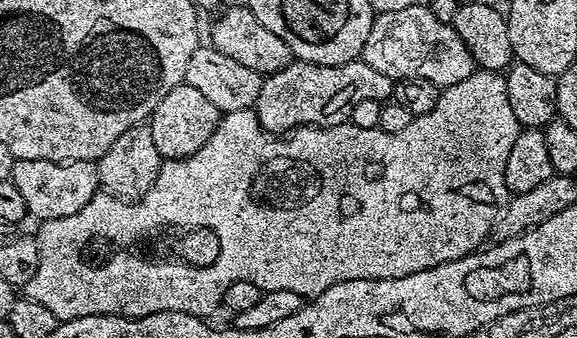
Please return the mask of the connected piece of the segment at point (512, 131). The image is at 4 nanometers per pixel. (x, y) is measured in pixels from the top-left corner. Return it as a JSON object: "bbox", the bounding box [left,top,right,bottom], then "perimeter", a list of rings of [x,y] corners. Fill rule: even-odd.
{"bbox":[25,69,520,321],"perimeter":[[[476,69],[465,81],[457,81],[457,85],[444,87],[440,90],[437,105],[424,115],[414,116],[401,133],[385,133],[379,126],[373,129],[357,129],[357,125],[345,122],[332,127],[296,127],[286,137],[272,135],[259,123],[254,110],[228,111],[220,118],[217,129],[197,153],[184,159],[169,159],[160,162],[157,181],[138,201],[119,199],[115,195],[100,193],[77,213],[69,217],[45,219],[38,224],[37,238],[41,261],[37,263],[37,273],[33,273],[33,281],[25,288],[26,298],[40,302],[56,315],[59,321],[76,319],[77,317],[93,317],[94,315],[116,315],[126,319],[149,317],[153,313],[189,313],[200,317],[211,317],[215,310],[220,310],[225,289],[233,285],[233,281],[253,281],[261,290],[290,289],[293,293],[301,293],[304,297],[314,297],[325,293],[333,285],[341,281],[357,281],[358,279],[392,279],[393,277],[409,277],[409,273],[421,273],[421,269],[436,267],[449,261],[457,261],[461,257],[478,251],[488,242],[497,217],[507,205],[509,192],[505,185],[505,161],[509,161],[509,153],[513,149],[513,141],[517,141],[520,133],[517,116],[509,109],[509,93],[506,78],[498,71]],[[164,219],[177,224],[208,224],[223,235],[223,259],[211,267],[211,271],[199,271],[181,267],[155,267],[155,263],[139,263],[136,257],[123,256],[121,259],[100,268],[87,267],[87,263],[79,260],[79,247],[84,243],[86,235],[99,234],[116,236],[119,240],[135,240],[143,236],[153,227],[153,221]]]}

